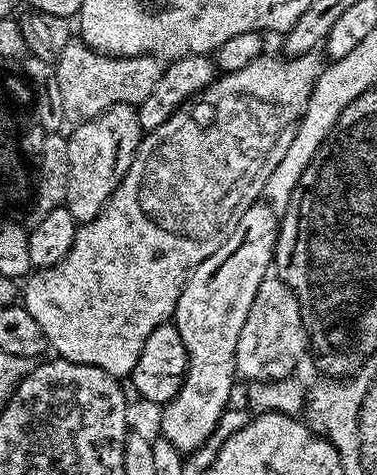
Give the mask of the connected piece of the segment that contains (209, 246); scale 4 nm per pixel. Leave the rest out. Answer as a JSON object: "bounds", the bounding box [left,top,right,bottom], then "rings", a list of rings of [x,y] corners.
{"bounds":[20,53,324,377],"rings":[[[263,53],[248,65],[244,65],[244,69],[219,74],[214,82],[197,96],[196,101],[178,108],[178,112],[168,117],[164,125],[145,132],[136,149],[136,157],[132,157],[132,165],[128,165],[128,173],[124,181],[110,195],[109,201],[102,206],[102,210],[93,219],[79,226],[76,237],[72,241],[72,249],[68,249],[66,256],[54,267],[35,270],[25,280],[26,287],[24,283],[20,291],[21,306],[26,307],[28,313],[32,313],[33,319],[36,320],[36,325],[44,329],[44,337],[55,356],[73,363],[96,365],[115,377],[129,376],[140,357],[140,349],[144,349],[144,341],[148,333],[152,333],[152,329],[156,329],[173,316],[180,293],[186,282],[190,280],[192,272],[200,265],[200,261],[212,257],[212,253],[216,253],[216,249],[220,249],[220,245],[228,241],[228,233],[236,229],[236,221],[240,221],[242,212],[247,211],[253,203],[263,198],[268,177],[272,177],[272,172],[275,171],[276,165],[280,165],[288,145],[292,145],[292,137],[296,137],[298,122],[302,120],[302,115],[306,112],[306,106],[312,97],[314,82],[324,66],[323,60],[318,60],[317,54],[314,53],[293,57],[279,55]]]}

